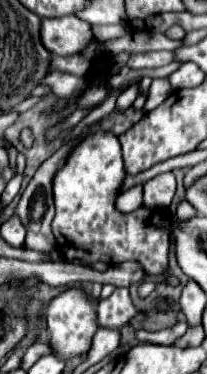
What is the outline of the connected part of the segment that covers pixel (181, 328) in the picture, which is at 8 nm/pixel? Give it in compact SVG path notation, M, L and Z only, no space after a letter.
M180 322L168 330L160 330L160 332L146 332L146 330L138 330L136 332L136 338L140 342L150 342L150 344L166 344L166 346L172 346L176 342L176 338L184 336L188 324L186 322Z

